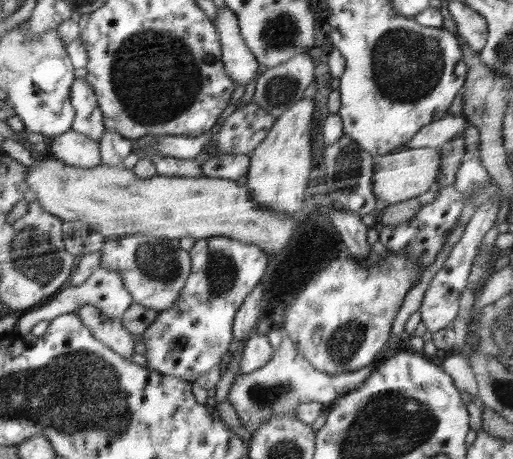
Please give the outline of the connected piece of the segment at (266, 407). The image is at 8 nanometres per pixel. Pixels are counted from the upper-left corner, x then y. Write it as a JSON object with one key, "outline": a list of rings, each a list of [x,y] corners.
{"outline":[[[285,335],[280,347],[264,367],[260,367],[259,370],[252,373],[240,374],[235,377],[227,399],[234,407],[244,429],[252,432],[277,413],[294,415],[301,403],[319,401],[329,405],[335,402],[338,397],[359,388],[363,381],[370,377],[377,365],[378,363],[373,363],[368,367],[358,369],[358,371],[335,374],[318,371],[298,353],[292,340]]]}

